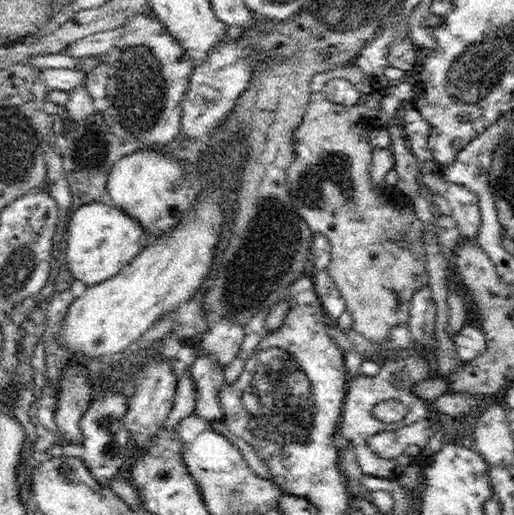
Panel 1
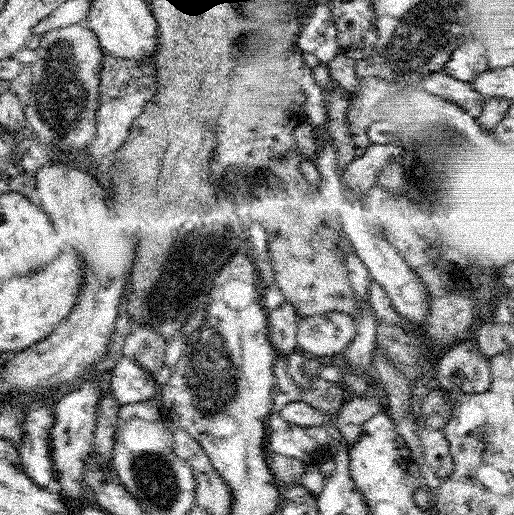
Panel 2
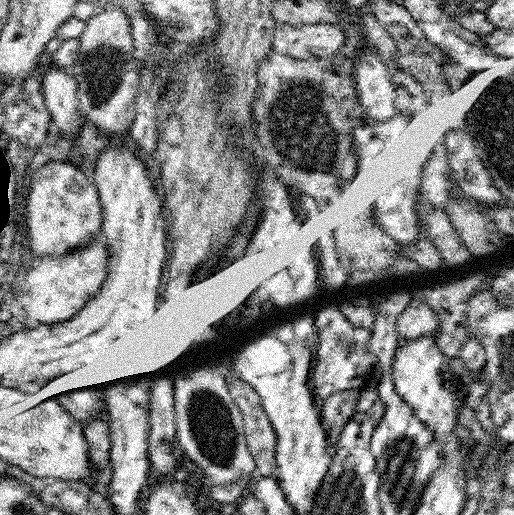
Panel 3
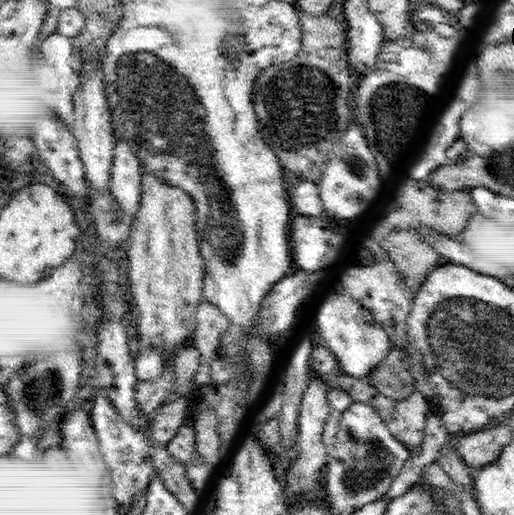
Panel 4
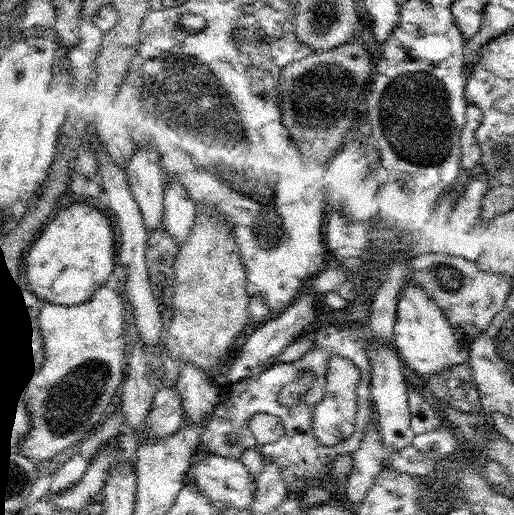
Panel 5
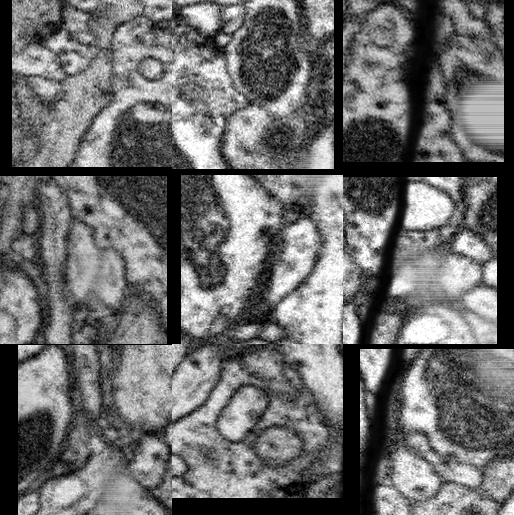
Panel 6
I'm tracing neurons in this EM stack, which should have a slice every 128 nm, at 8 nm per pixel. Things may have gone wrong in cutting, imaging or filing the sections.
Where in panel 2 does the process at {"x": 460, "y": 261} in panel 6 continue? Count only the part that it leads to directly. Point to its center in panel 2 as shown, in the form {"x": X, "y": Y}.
{"x": 465, "y": 369}

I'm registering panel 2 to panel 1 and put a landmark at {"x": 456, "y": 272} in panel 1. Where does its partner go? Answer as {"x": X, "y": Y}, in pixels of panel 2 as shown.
{"x": 393, "y": 259}

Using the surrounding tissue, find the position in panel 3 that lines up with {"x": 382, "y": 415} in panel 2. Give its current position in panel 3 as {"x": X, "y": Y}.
{"x": 434, "y": 339}

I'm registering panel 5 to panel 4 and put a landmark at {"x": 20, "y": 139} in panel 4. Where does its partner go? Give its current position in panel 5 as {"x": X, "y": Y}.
{"x": 70, "y": 144}

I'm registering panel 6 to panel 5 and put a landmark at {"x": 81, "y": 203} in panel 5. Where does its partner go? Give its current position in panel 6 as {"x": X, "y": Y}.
{"x": 14, "y": 250}

